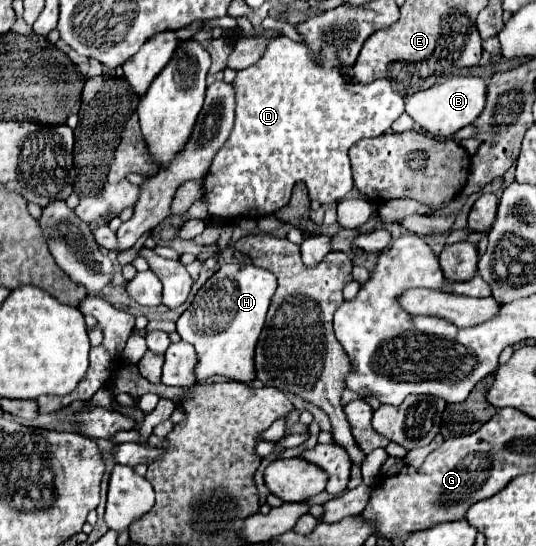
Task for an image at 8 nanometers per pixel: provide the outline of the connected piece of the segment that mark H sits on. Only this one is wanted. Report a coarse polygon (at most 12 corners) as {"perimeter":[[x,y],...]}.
{"perimeter":[[227,263],[177,319],[196,382],[255,381],[277,281]]}

